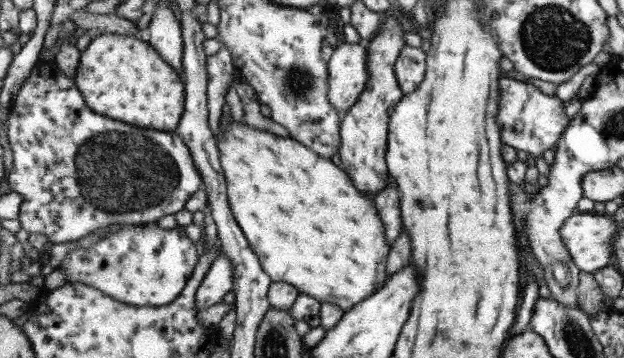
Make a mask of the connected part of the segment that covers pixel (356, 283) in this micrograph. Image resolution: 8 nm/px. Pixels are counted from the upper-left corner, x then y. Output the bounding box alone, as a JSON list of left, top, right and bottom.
[217,119,392,311]

